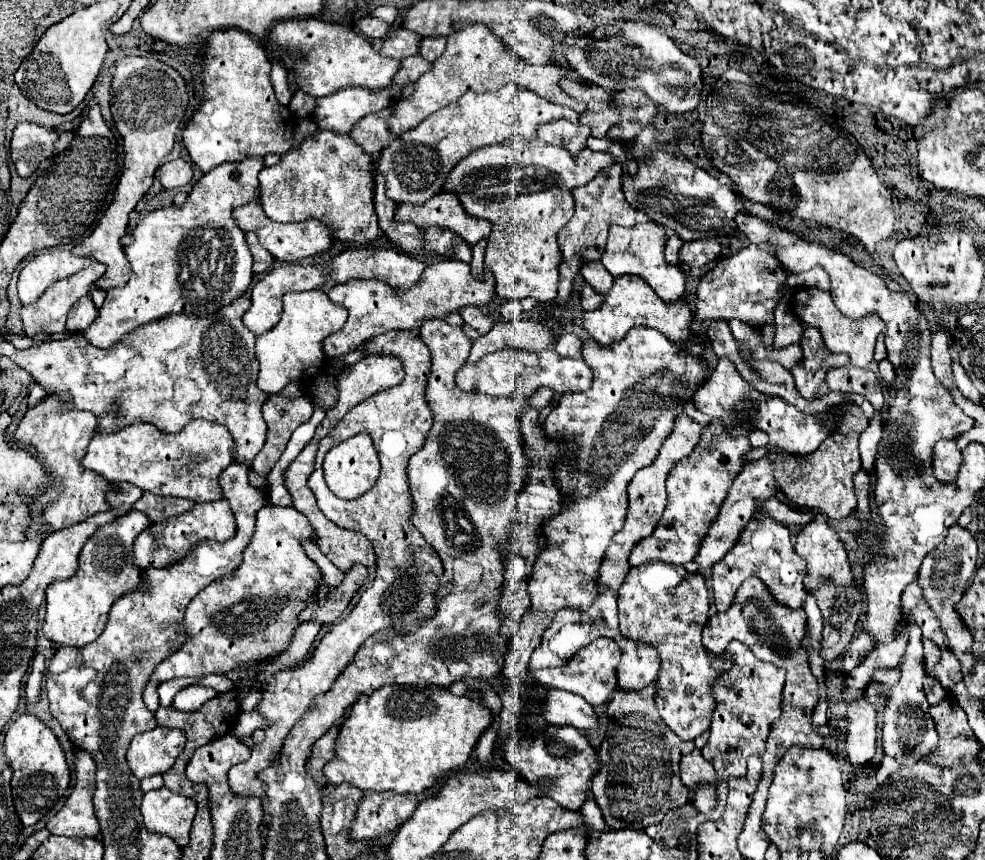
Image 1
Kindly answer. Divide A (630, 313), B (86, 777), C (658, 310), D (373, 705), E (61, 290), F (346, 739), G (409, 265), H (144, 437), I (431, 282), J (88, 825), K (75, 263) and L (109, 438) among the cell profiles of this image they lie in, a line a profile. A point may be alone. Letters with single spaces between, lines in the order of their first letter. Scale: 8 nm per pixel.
A C
B J
D F
E
G
H L
I
K

